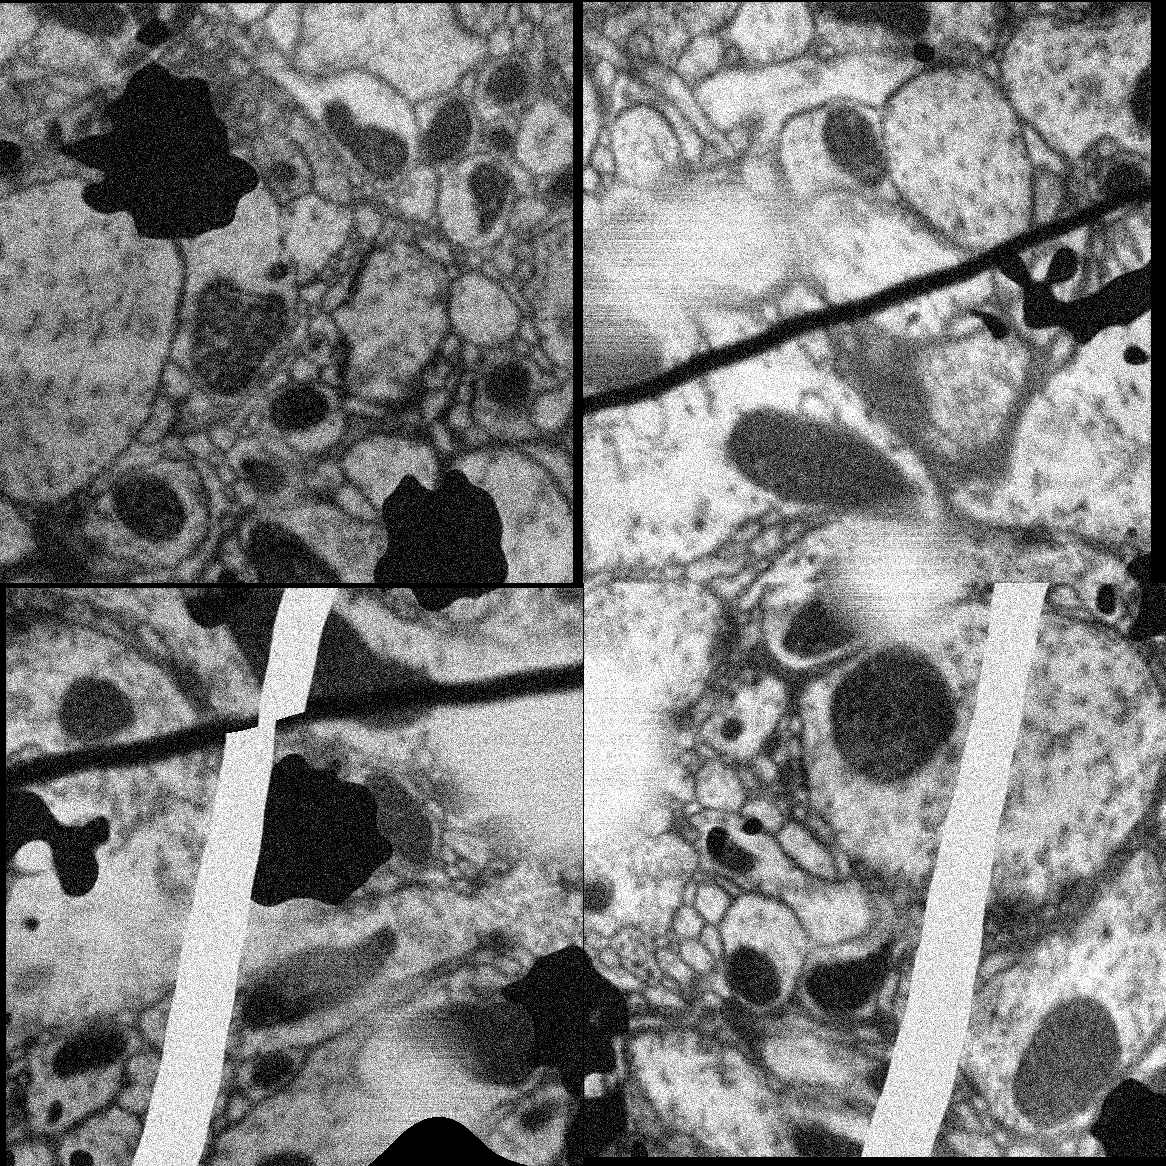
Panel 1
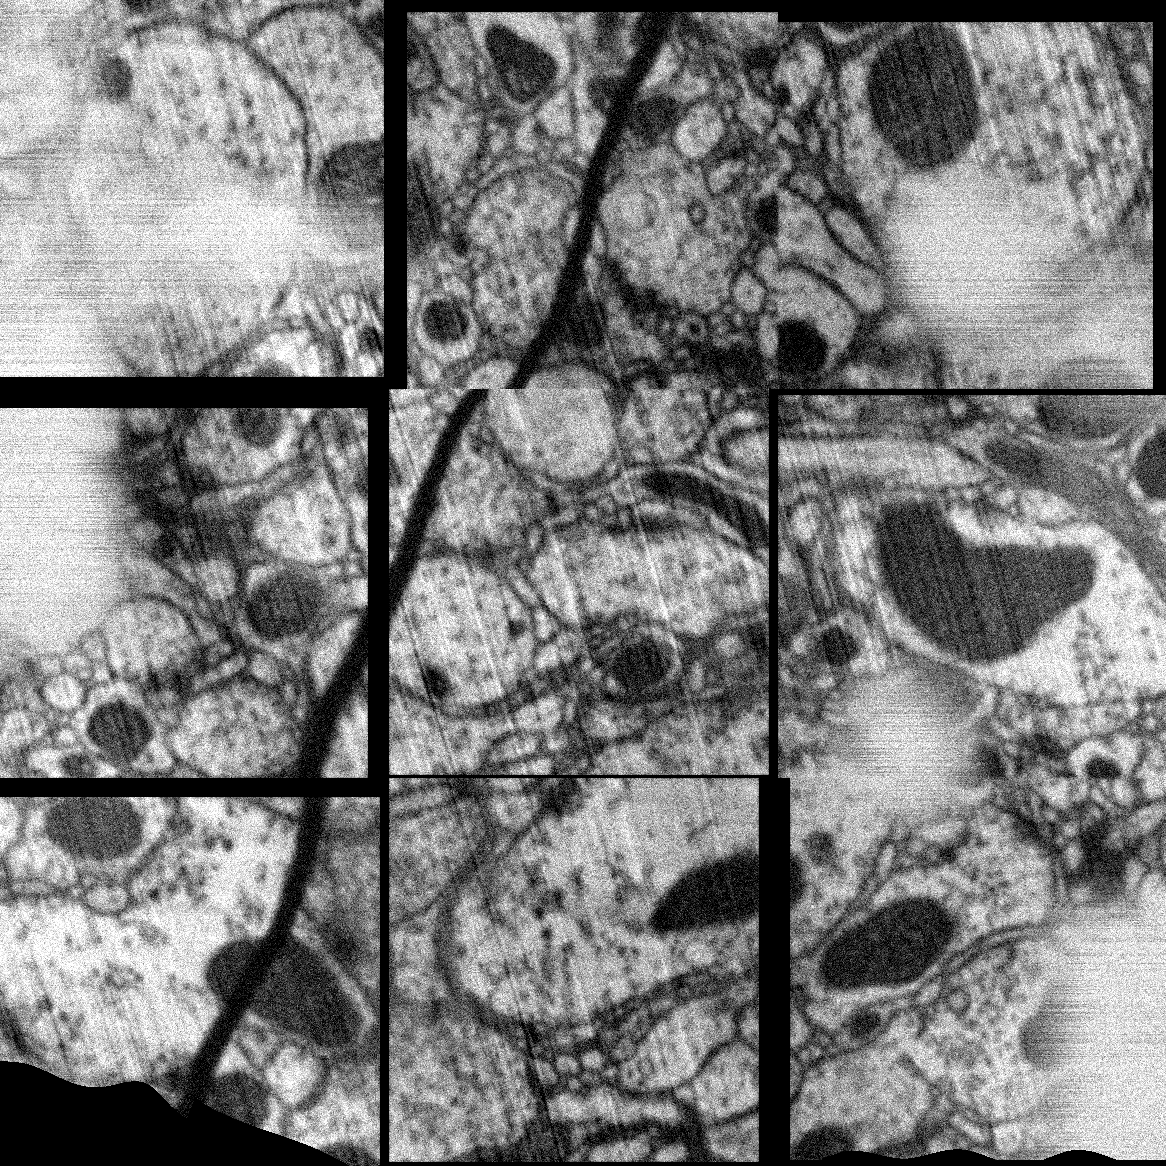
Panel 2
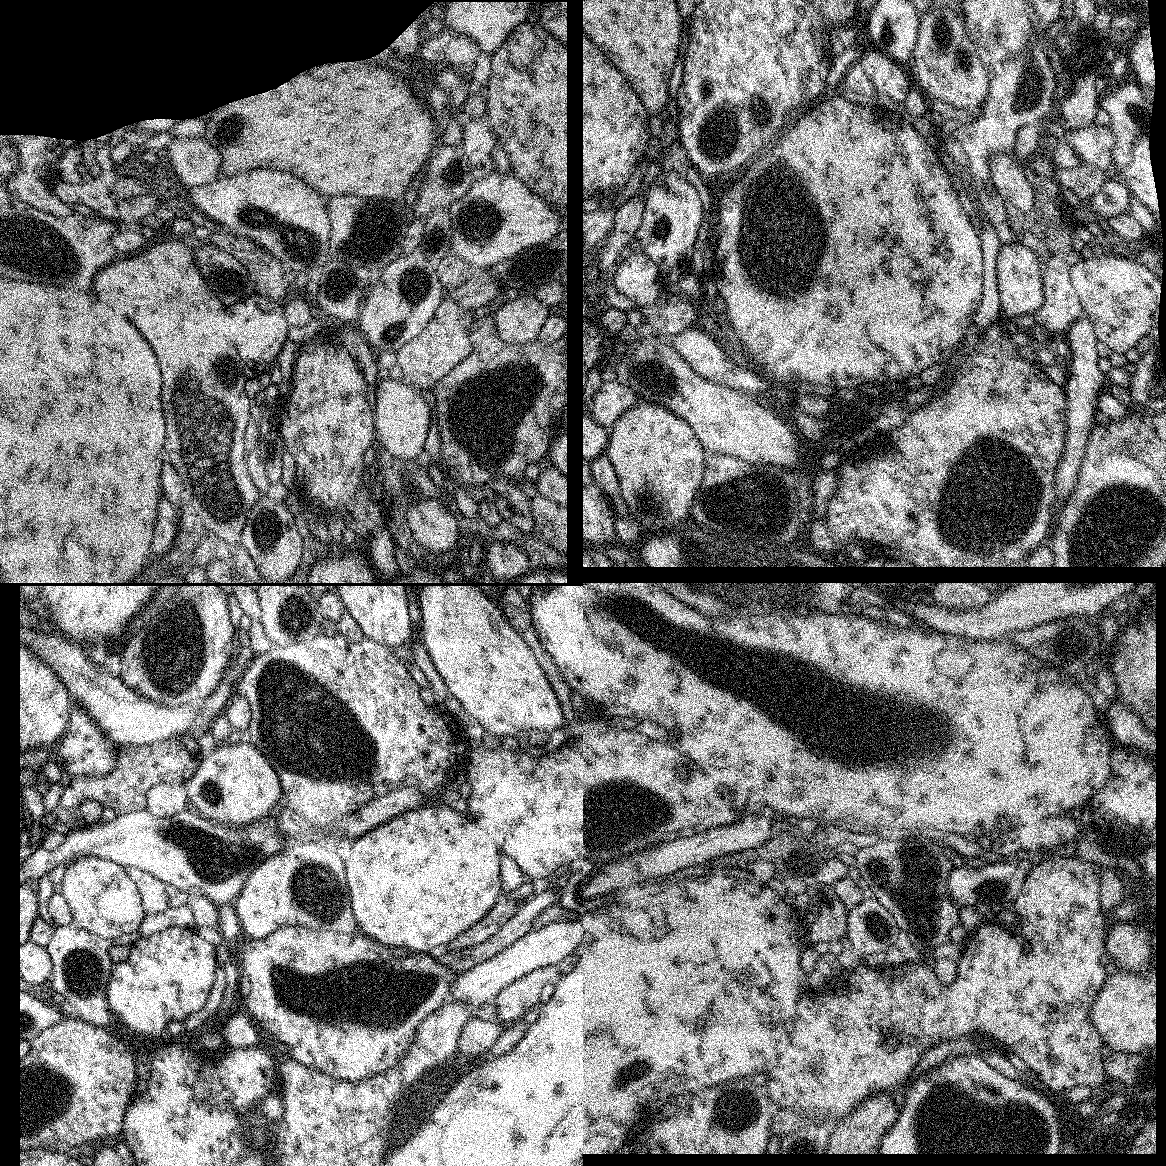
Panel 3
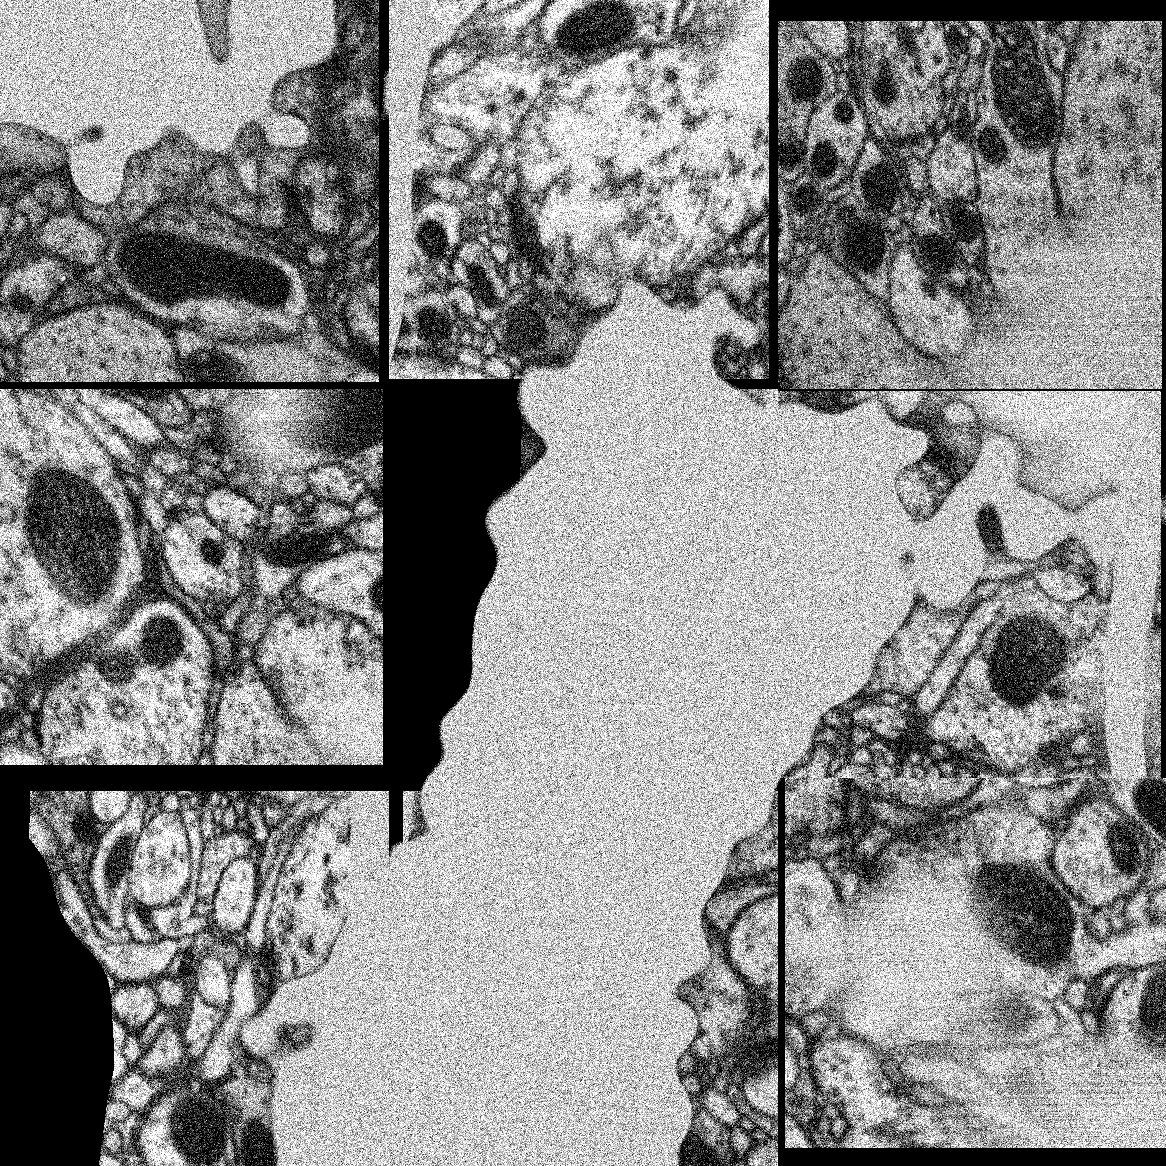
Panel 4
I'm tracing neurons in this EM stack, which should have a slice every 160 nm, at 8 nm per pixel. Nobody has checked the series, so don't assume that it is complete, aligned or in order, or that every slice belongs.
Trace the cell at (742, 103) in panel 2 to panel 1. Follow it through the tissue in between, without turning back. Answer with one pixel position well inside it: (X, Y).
(672, 778)

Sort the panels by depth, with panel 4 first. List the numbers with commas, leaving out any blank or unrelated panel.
4, 3, 1, 2

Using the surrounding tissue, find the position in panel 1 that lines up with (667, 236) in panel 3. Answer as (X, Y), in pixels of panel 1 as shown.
(748, 735)

